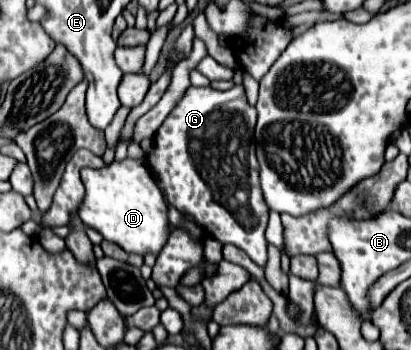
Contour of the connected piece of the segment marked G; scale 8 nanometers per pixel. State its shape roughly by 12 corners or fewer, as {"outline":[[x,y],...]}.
{"outline":[[189,86],[155,136],[169,202],[265,266],[243,86]]}

